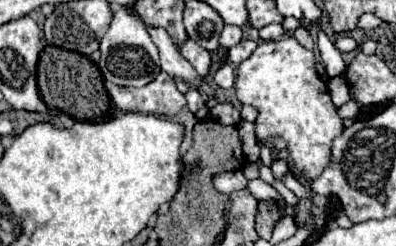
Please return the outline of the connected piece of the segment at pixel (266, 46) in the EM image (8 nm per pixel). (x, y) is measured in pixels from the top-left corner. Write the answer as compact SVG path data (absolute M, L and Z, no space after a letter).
M284 35L288 39L278 39L278 41L262 41L254 53L242 61L236 67L236 97L240 103L250 103L258 109L258 119L256 119L256 137L266 139L270 135L278 135L286 141L288 151L296 167L308 177L314 179L318 177L326 163L330 161L330 145L332 141L342 133L344 125L342 119L336 111L336 107L330 101L330 93L326 83L320 79L316 73L316 55L310 49L304 49L292 35Z

